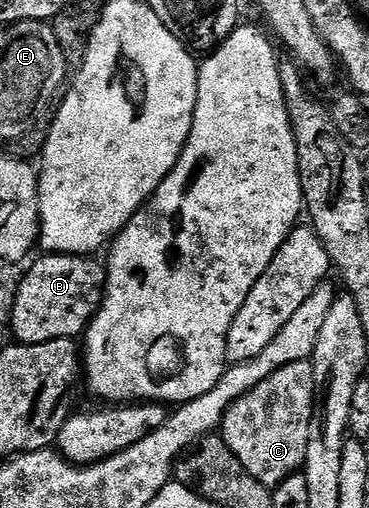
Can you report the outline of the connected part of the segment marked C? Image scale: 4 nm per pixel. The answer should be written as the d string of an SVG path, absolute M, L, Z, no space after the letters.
M311 361L289 363L285 367L273 371L273 375L269 375L269 379L257 383L257 387L253 387L253 391L241 395L232 403L227 414L223 416L221 436L229 447L229 451L233 451L233 455L237 455L241 467L245 467L245 471L249 471L249 475L253 475L253 479L257 479L257 483L272 490L285 479L289 479L289 475L302 470L305 463L305 451L309 451L311 420L315 417L316 408L317 386L314 364Z

